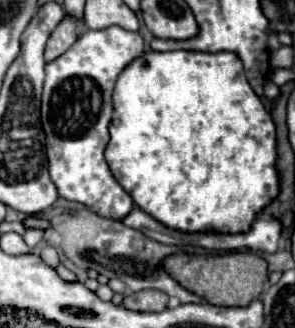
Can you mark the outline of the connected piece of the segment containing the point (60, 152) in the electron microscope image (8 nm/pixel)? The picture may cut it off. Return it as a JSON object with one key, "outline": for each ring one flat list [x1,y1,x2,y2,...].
{"outline":[[119,26,105,30,87,30,59,58,45,64,45,86,41,100,41,124,47,136,47,160,53,184,61,198,85,204,103,218,125,218,131,208,131,196,113,178,103,150,109,142,107,126,111,122,111,94,117,76,143,54,143,38]]}

